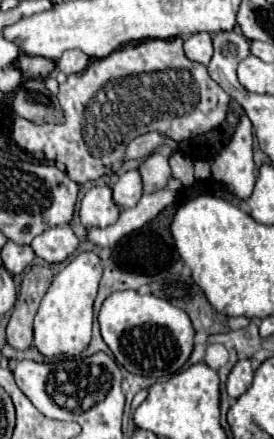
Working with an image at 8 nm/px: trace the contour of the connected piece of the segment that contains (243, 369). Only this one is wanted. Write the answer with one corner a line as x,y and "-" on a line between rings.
240,360
230,376
228,376
228,382
226,382
226,388
228,388
228,396
232,400
236,400
238,396
242,396
252,384
252,366
250,366
250,360

